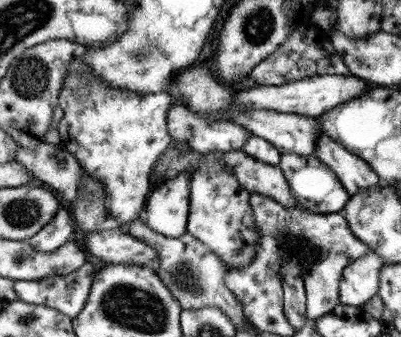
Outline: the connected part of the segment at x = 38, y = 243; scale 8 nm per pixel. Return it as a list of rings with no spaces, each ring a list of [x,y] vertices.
[[[68,207],[57,209],[52,220],[48,220],[27,242],[35,251],[51,252],[69,241],[72,233],[72,215]]]

